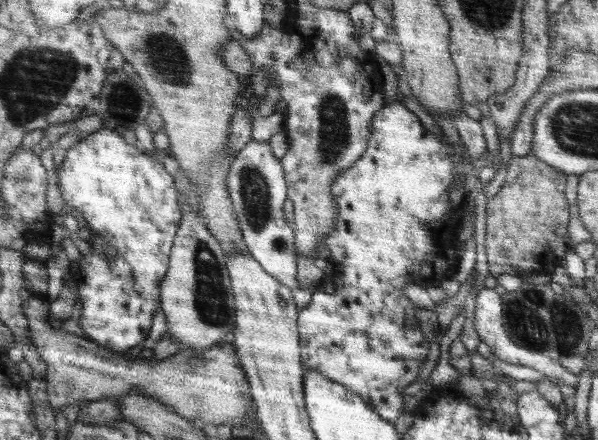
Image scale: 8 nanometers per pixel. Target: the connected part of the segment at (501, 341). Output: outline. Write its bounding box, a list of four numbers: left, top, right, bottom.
[474,288,579,388]

